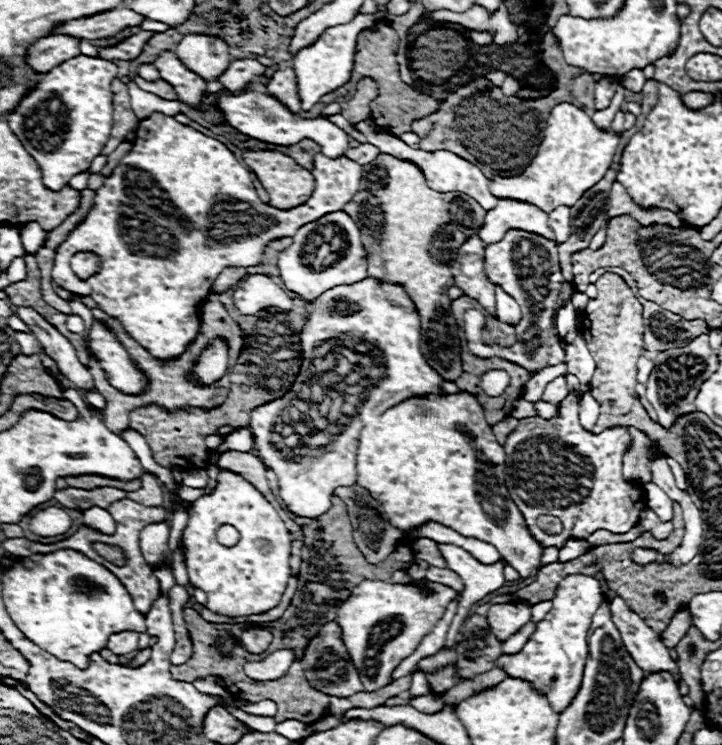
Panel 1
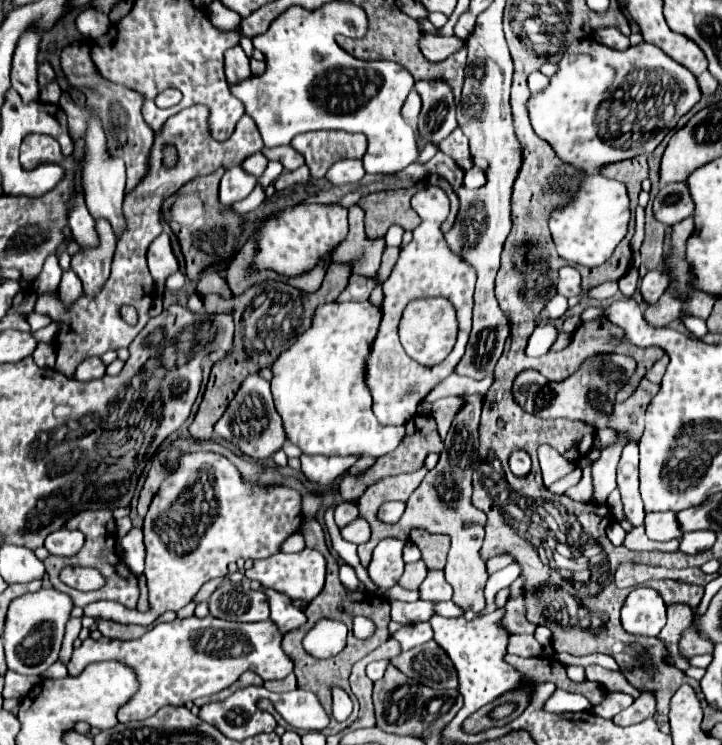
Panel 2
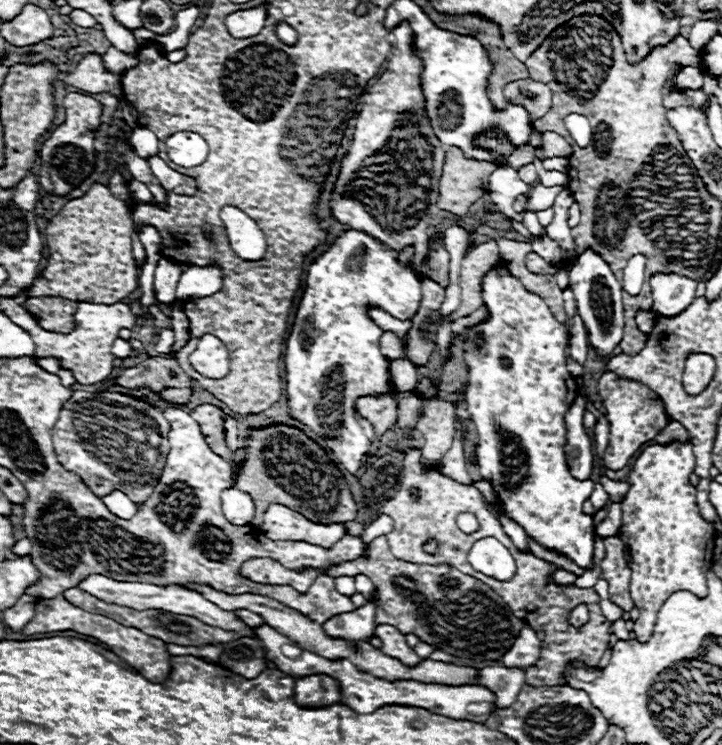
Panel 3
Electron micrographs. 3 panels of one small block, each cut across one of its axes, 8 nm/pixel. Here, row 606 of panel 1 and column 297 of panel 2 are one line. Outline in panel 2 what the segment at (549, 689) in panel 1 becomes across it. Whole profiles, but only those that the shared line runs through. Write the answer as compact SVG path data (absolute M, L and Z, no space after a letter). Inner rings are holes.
M304 548L302 552L296 554L278 554L270 556L266 560L256 560L250 570L246 570L250 580L258 580L262 588L274 588L276 592L282 592L286 596L300 598L300 600L314 600L324 586L324 576L326 576L326 560L318 550Z

